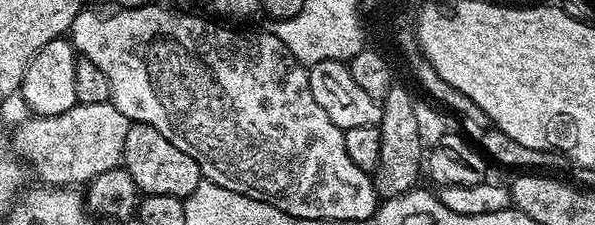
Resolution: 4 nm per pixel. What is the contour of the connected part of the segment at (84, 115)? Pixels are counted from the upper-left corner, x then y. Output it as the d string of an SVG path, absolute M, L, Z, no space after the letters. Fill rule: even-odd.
M111 101L89 105L79 102L58 116L43 118L31 116L28 119L17 128L16 153L22 161L27 160L35 166L44 185L53 188L81 186L90 183L97 175L116 169L122 161L125 136L128 135L128 128L131 125L131 121L123 116Z

